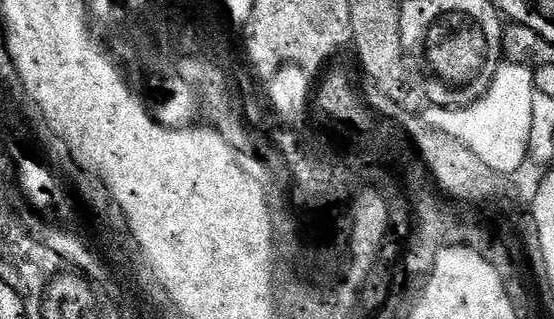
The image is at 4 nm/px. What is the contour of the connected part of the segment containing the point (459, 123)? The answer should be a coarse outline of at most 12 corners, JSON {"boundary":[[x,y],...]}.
{"boundary":[[500,63],[476,104],[429,126],[502,174],[528,163],[535,74]]}

